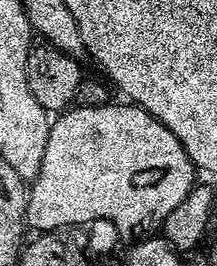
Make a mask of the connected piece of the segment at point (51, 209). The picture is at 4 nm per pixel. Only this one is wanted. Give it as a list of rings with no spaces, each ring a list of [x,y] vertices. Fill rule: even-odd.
[[[110,101],[98,107],[73,105],[60,112],[50,122],[47,149],[43,149],[43,165],[39,165],[39,173],[32,179],[31,186],[27,191],[25,221],[32,230],[34,227],[37,233],[57,233],[60,232],[57,231],[60,227],[77,227],[80,223],[82,225],[88,225],[99,218],[107,218],[118,227],[118,233],[121,237],[127,237],[127,235],[139,232],[143,226],[147,227],[152,222],[157,223],[157,225],[164,225],[167,217],[171,217],[171,213],[175,213],[175,209],[179,209],[179,205],[183,205],[183,201],[193,192],[193,188],[198,182],[197,175],[199,176],[199,171],[198,168],[194,167],[191,157],[187,157],[187,153],[183,149],[179,137],[175,137],[175,133],[171,133],[171,129],[167,129],[167,125],[163,125],[158,119],[151,117],[151,113],[147,113],[142,107],[136,106],[128,101],[120,102]],[[145,172],[147,172],[148,177],[149,193],[141,193],[145,189],[145,179],[141,174]]]

